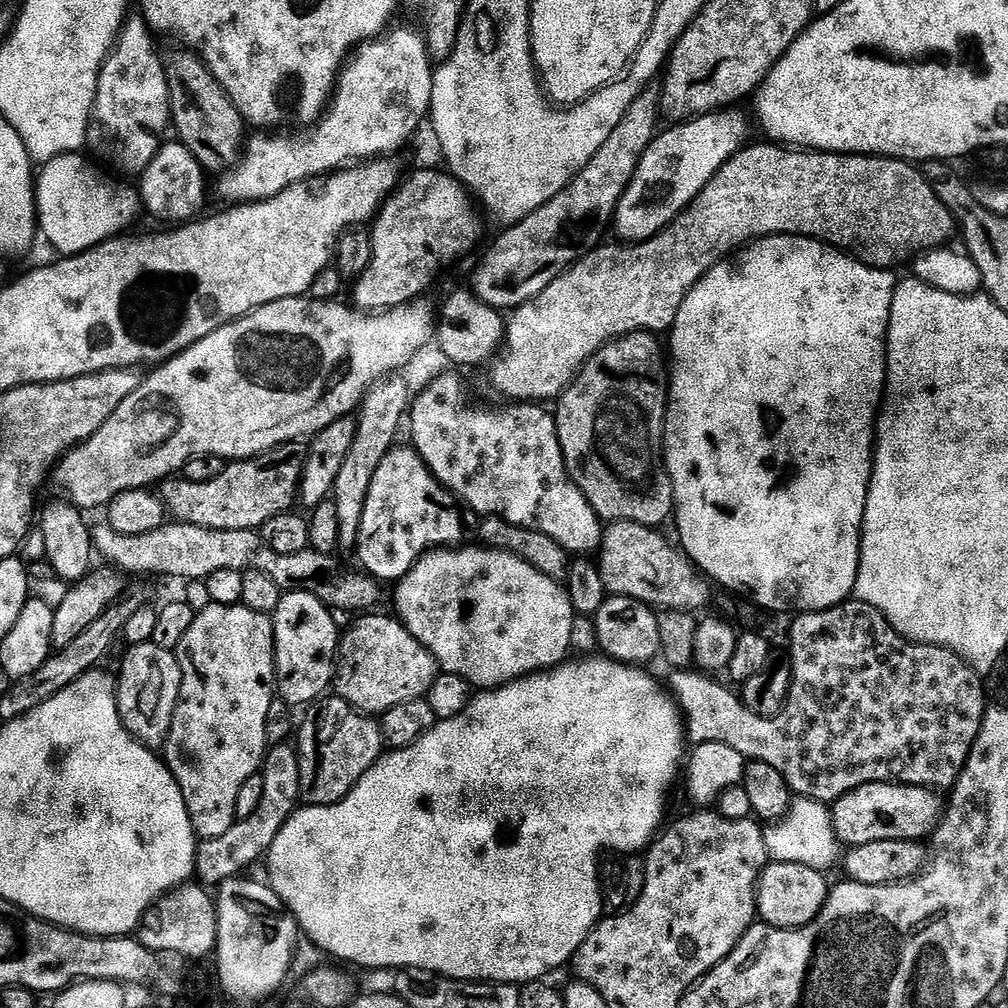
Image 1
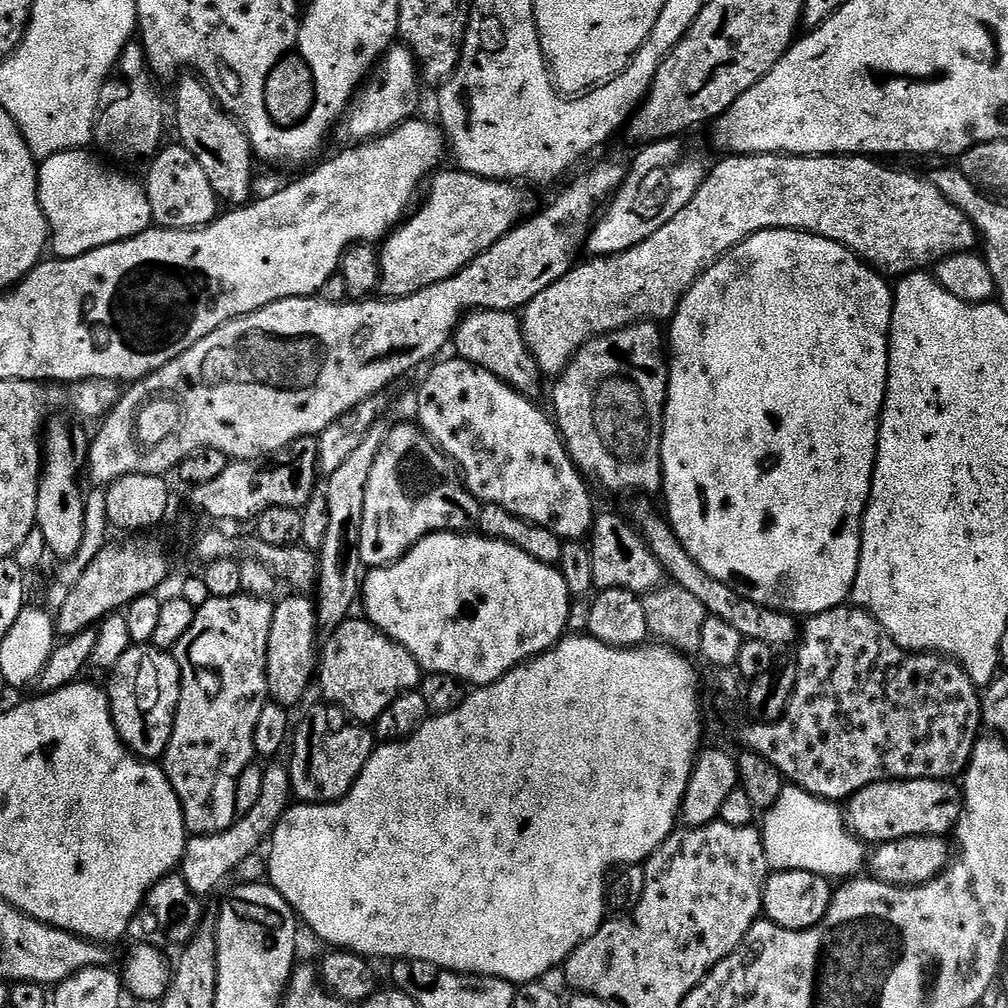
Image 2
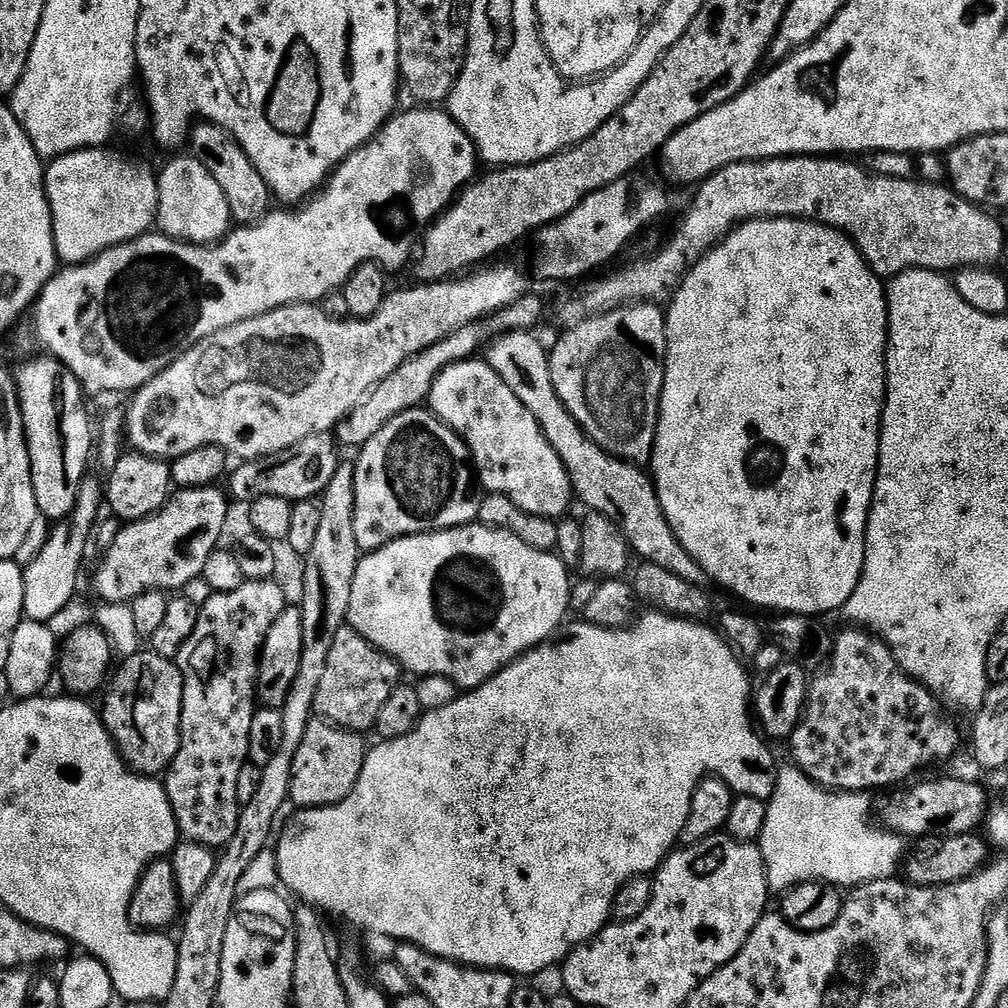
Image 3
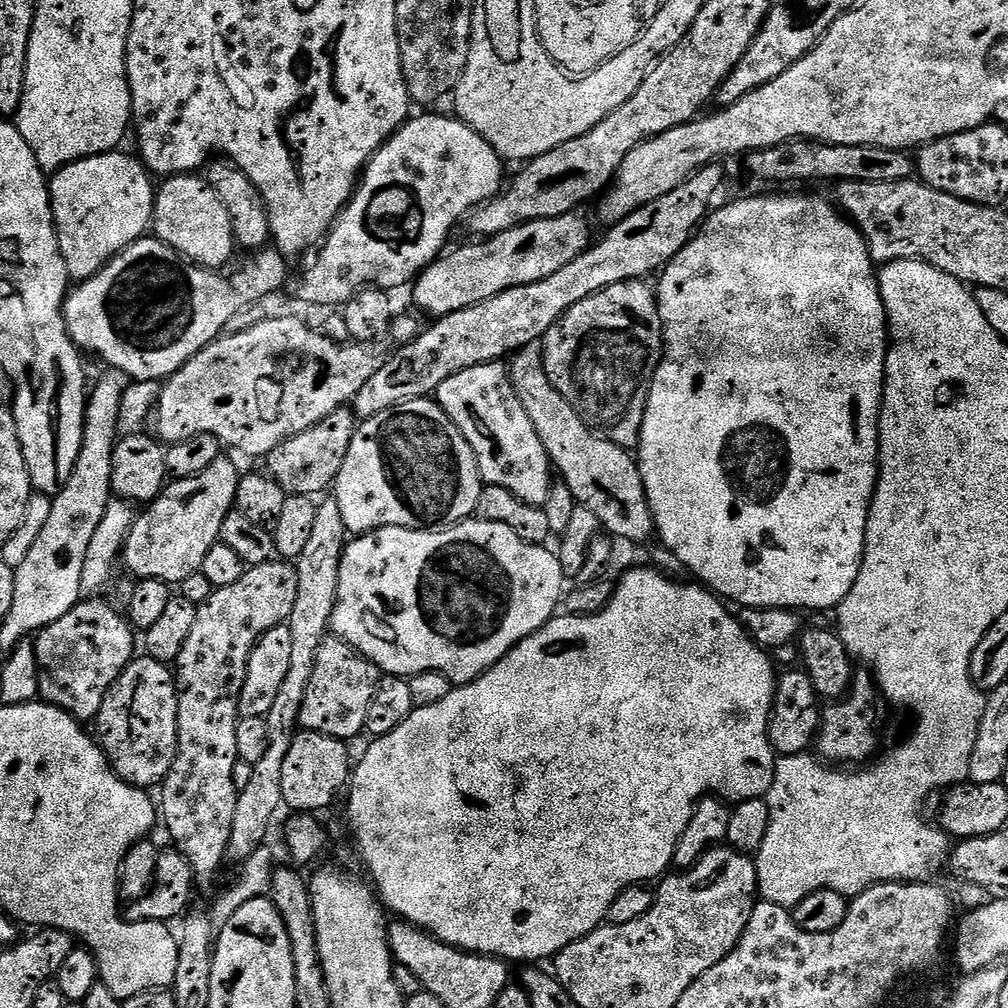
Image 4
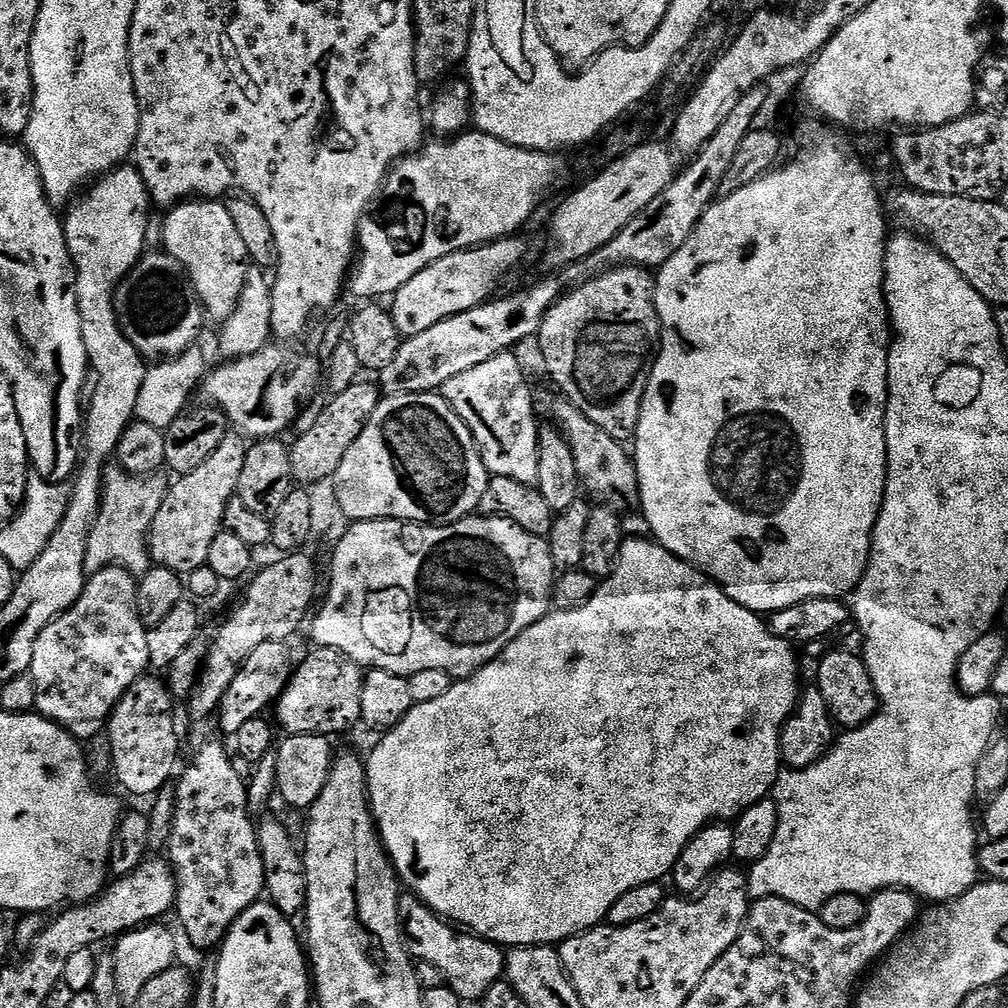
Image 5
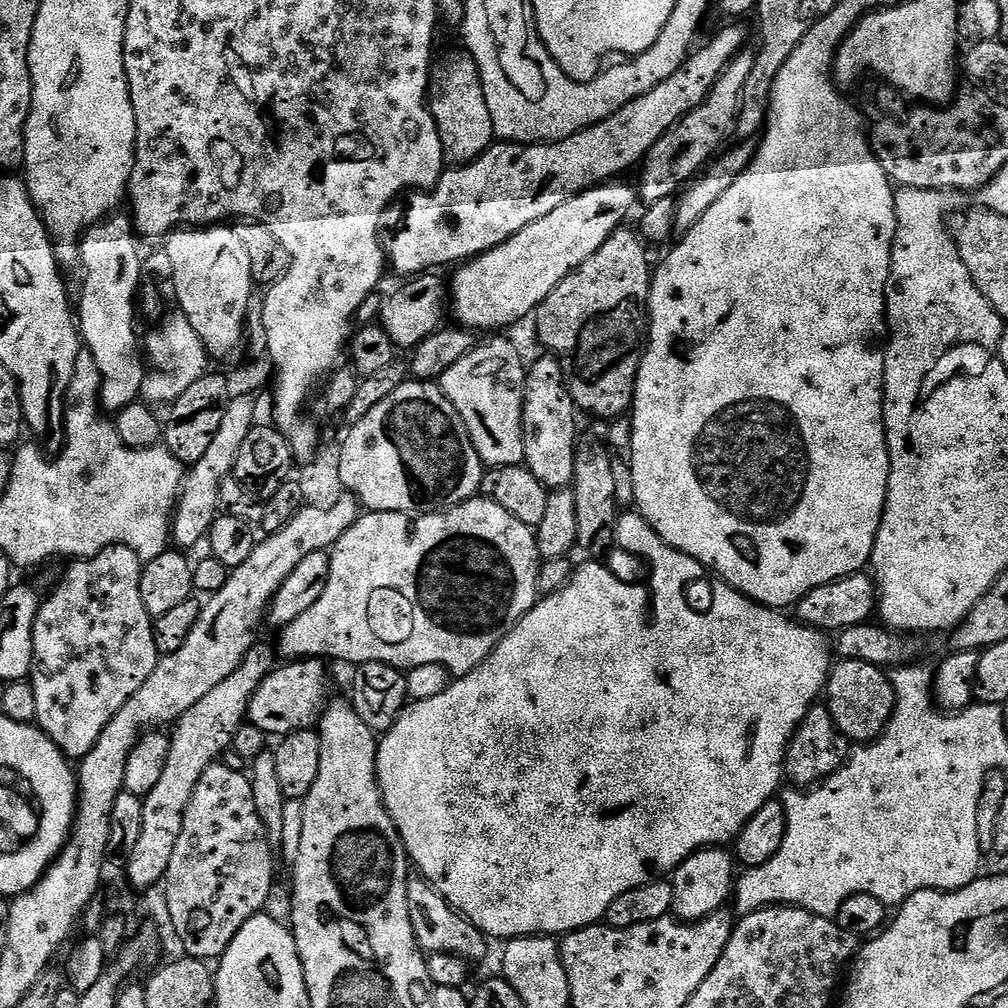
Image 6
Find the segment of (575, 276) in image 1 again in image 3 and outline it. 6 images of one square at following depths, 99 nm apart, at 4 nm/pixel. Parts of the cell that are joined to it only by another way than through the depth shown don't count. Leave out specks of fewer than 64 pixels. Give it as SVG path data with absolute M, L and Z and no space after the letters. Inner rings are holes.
M789 156L775 160L747 160L726 166L709 176L695 189L696 197L676 224L672 237L653 256L624 268L587 281L584 293L573 304L564 304L560 316L564 322L580 317L596 316L610 308L622 308L641 302L668 302L676 295L684 275L704 255L716 247L737 224L745 220L759 220L770 216L785 216L791 220L813 220L827 224L849 236L856 249L864 256L872 271L881 278L895 278L912 268L925 268L931 272L952 274L959 269L996 266L1004 256L1004 228L995 220L991 211L978 204L971 204L951 187L944 184L921 184L918 180L899 180L875 176L859 163L851 164L848 158L825 158L824 156Z

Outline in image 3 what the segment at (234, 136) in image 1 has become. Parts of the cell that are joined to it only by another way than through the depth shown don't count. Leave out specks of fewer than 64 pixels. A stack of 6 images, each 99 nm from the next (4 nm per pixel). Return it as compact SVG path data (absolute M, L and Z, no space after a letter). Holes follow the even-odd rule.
M200 122L191 129L191 144L191 155L198 162L202 162L202 166L206 166L206 170L210 170L214 182L218 182L222 194L226 194L230 214L237 225L257 224L261 218L268 215L274 204L272 191L266 186L262 174L258 174L254 162L250 162L250 158L246 158L246 150L242 150L240 143L229 132L217 124Z

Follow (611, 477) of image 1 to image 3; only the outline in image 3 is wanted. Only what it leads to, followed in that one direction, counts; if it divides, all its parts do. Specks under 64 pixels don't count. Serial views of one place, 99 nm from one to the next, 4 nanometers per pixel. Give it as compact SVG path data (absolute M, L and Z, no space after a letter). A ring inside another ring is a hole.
M652 302L630 304L622 308L610 308L607 312L599 312L596 316L577 319L575 323L565 328L568 329L557 338L556 345L551 345L548 353L550 378L554 378L554 390L558 390L558 398L562 398L566 410L574 414L574 418L580 423L584 433L598 446L602 446L602 450L606 450L611 456L616 456L628 464L651 465L652 451L656 441L656 427L660 421L660 395L664 389L664 359L668 356L668 326L665 309Z

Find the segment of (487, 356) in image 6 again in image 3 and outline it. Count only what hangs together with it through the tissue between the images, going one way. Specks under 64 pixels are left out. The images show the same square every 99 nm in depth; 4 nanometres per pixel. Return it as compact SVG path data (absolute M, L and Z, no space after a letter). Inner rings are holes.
M473 358L446 366L446 370L434 378L427 403L442 423L451 426L464 439L479 487L485 493L506 494L506 498L510 498L514 506L522 506L526 514L538 514L555 521L569 515L574 493L562 458L558 458L554 446L546 442L546 434L542 434L542 426L534 422L534 414L518 402L514 390L494 374L487 362Z

